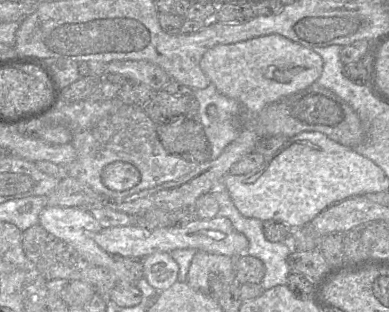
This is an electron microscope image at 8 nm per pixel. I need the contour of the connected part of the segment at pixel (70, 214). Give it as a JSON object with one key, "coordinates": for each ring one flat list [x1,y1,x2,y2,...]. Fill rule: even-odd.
{"coordinates":[[46,206,39,214,39,225,57,238,74,247,78,253,90,264,108,269,116,279,116,285,130,286,135,284,135,277,123,263,113,255,107,253,94,240,94,235,103,227,91,215,90,211,79,207]]}

